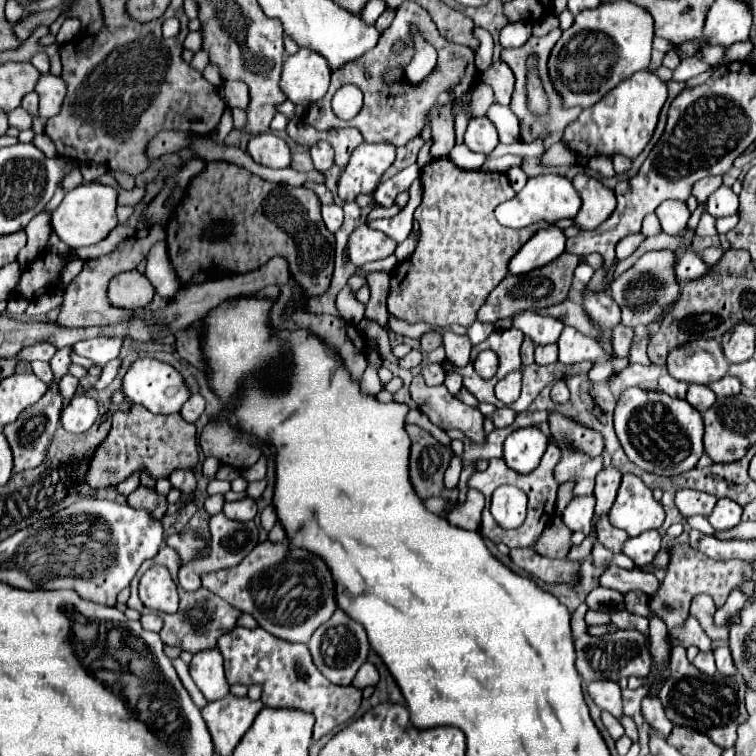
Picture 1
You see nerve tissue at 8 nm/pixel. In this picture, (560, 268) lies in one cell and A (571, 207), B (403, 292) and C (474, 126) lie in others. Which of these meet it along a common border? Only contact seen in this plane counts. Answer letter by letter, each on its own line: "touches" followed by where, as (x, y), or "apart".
A: apart
B: touches (486, 296)
C: apart

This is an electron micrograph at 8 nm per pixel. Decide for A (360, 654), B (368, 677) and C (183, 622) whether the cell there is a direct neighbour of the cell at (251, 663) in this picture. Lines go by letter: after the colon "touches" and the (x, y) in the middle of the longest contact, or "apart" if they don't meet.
A: touches (322, 671)
B: touches (356, 686)
C: touches (224, 633)

